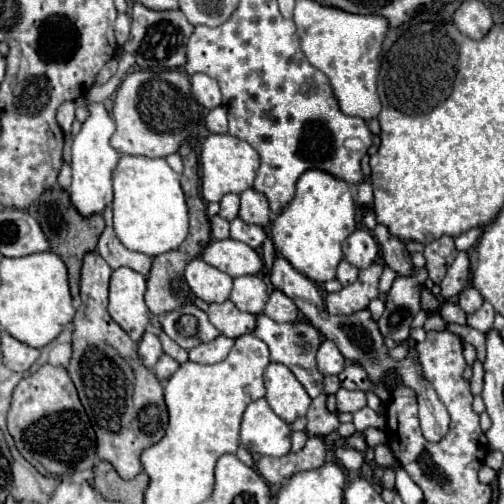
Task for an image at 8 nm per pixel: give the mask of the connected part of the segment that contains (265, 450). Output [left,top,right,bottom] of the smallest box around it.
[240,398,290,456]

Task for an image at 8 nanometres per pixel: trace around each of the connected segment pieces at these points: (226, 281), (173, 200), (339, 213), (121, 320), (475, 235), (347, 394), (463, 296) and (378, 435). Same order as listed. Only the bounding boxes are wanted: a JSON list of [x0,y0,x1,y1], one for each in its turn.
[[184,258,232,302],[114,156,188,258],[272,170,358,284],[110,268,150,342],[456,228,482,250],[336,388,366,412],[458,286,484,314],[362,428,386,446]]

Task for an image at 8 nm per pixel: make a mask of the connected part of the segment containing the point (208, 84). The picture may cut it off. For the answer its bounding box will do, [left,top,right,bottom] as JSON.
[190,74,222,110]

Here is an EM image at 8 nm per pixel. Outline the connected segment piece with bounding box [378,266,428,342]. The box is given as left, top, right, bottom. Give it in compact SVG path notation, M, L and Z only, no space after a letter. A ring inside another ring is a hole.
M414 266L414 272L410 276L398 276L386 296L386 310L384 314L380 316L378 320L378 328L382 332L384 338L392 338L394 342L400 342L400 340L406 340L408 338L408 332L410 332L410 324L412 324L412 318L422 310L422 304L420 304L420 292L424 288L424 282L428 278L428 272L426 268L416 268Z

